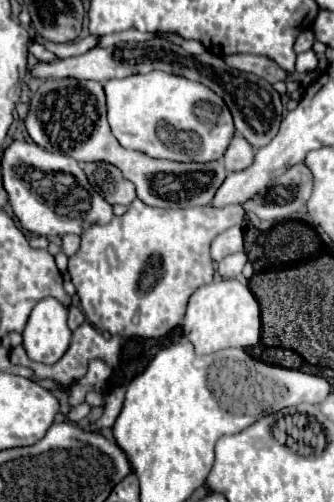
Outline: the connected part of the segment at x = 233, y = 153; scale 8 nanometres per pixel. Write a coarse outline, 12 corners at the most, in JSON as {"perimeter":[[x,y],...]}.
{"perimeter":[[234,134],[224,154],[228,172],[242,170],[254,160],[254,148]]}

